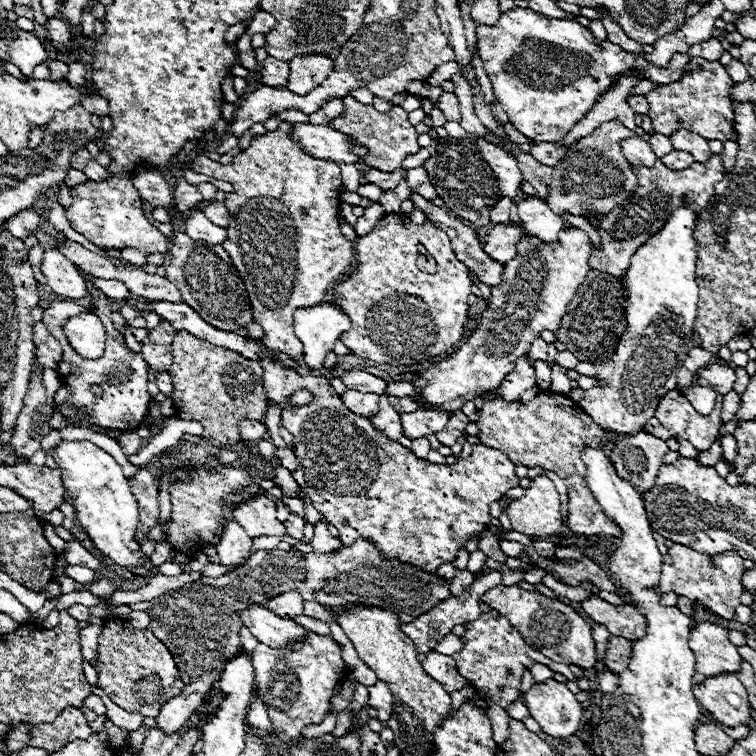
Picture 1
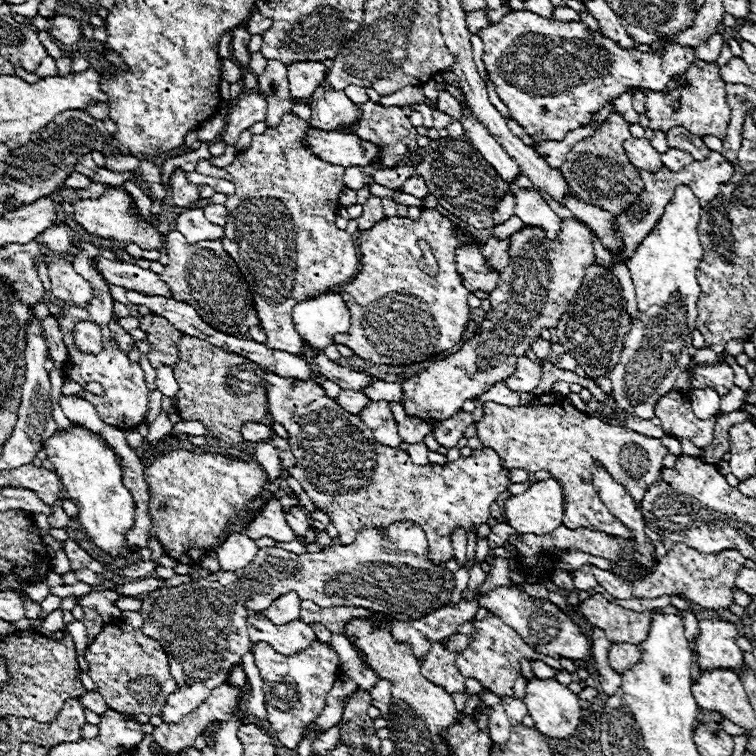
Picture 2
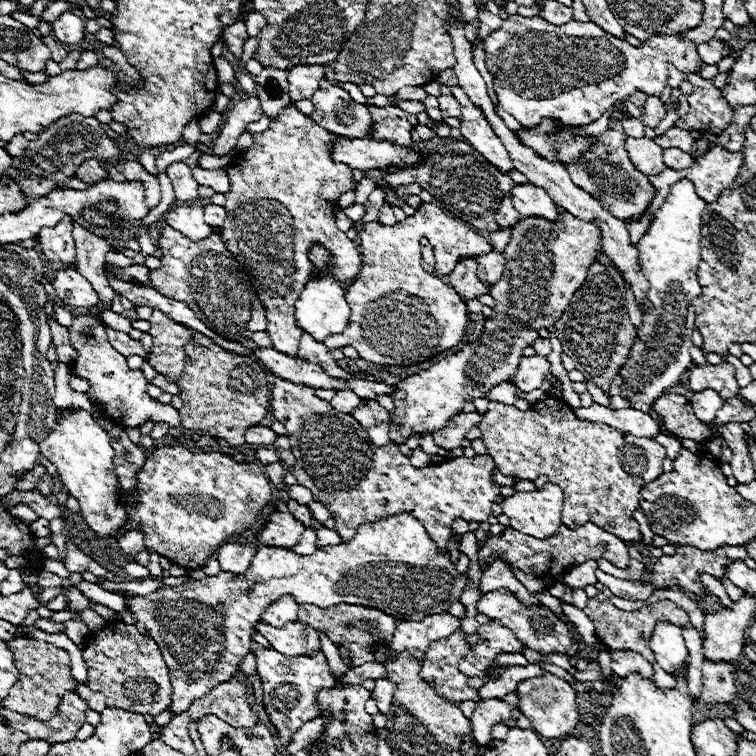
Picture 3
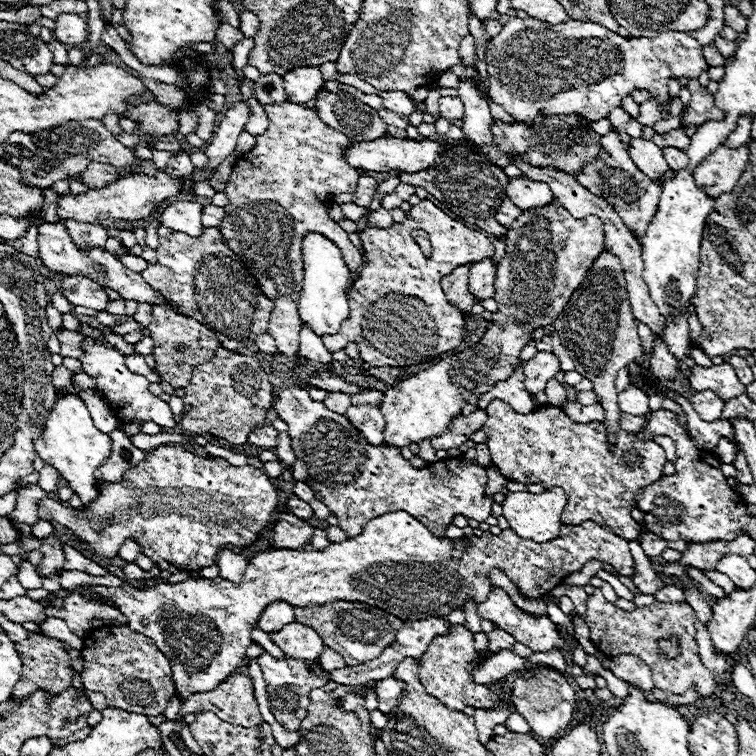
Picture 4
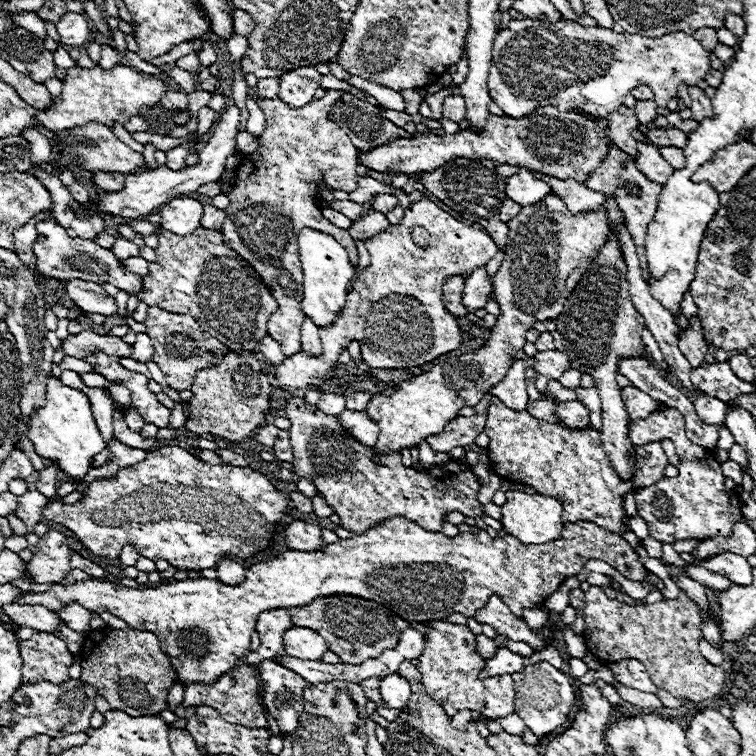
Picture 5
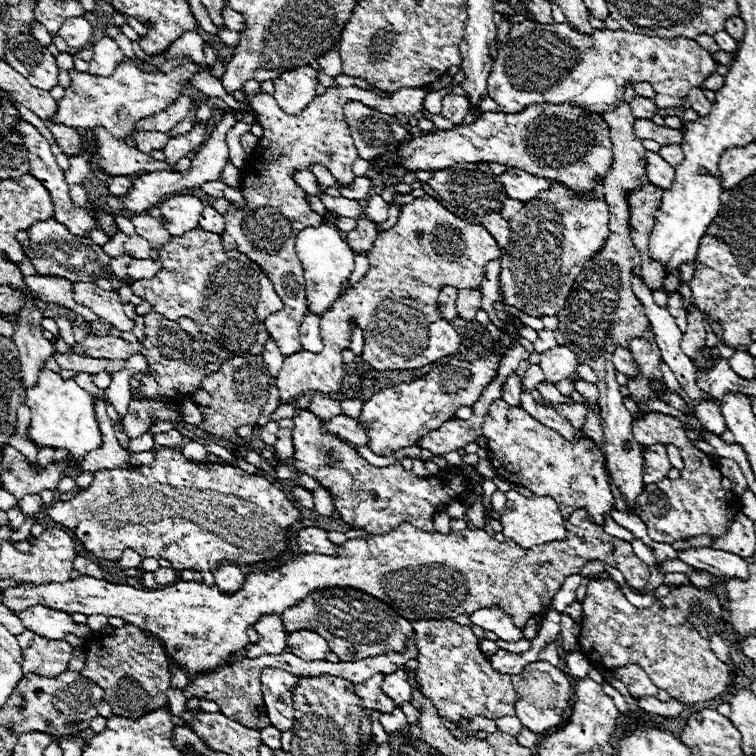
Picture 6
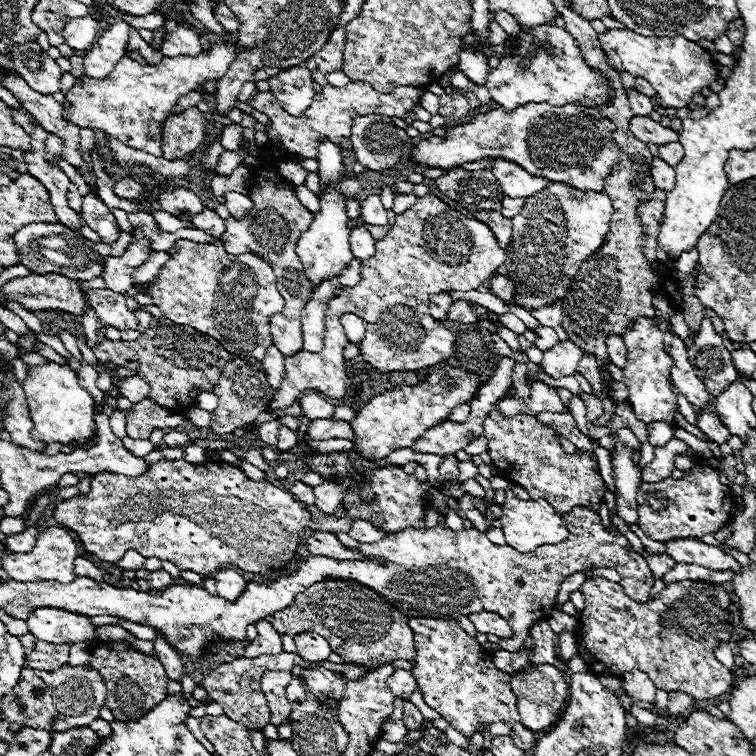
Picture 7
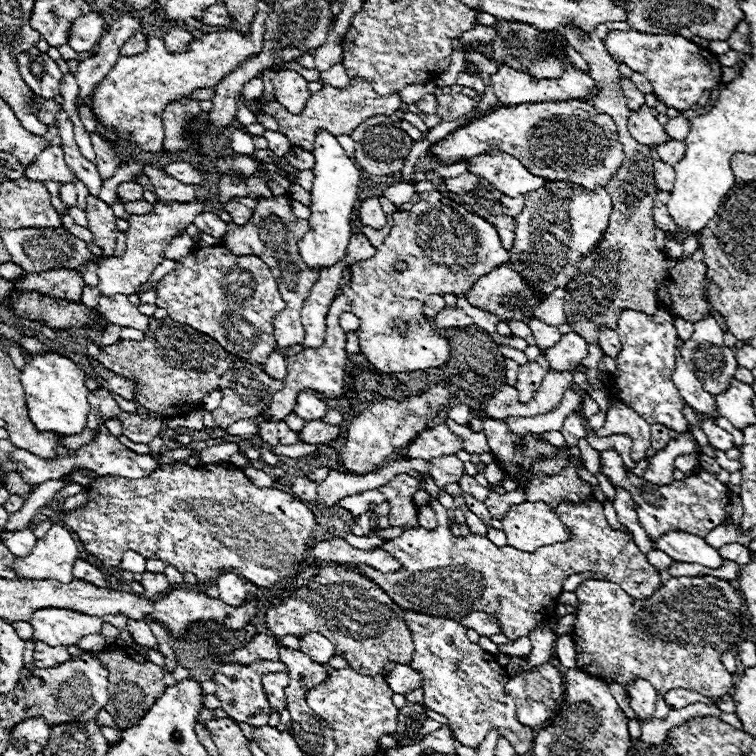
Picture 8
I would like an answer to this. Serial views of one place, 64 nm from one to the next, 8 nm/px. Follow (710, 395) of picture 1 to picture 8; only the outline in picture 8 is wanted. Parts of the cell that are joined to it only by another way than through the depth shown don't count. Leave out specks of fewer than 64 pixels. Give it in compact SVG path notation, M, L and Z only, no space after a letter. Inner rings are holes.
M704 418L704 420L702 420L702 430L704 430L706 438L710 440L710 444L712 444L714 448L724 450L724 452L732 448L732 434L726 432L726 430L722 430L722 428L718 428L714 418Z

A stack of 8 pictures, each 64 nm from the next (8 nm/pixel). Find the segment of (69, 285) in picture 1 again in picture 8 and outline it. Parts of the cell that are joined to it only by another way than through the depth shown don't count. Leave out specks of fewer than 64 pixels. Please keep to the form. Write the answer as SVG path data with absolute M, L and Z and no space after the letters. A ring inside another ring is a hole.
M114 294L114 296L100 296L96 310L102 314L102 318L114 326L120 328L136 328L146 332L148 328L148 318L138 312L136 306L128 302L124 294Z

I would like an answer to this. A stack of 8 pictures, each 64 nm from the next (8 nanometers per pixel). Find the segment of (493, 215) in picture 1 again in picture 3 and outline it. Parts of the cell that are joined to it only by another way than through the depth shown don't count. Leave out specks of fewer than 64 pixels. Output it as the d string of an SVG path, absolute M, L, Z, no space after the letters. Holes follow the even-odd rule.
M506 194L506 196L502 198L500 208L496 210L494 218L496 218L496 224L498 224L498 226L510 226L510 224L514 224L514 222L520 220L520 214L516 212L516 208L514 208L514 204L512 204L510 194Z

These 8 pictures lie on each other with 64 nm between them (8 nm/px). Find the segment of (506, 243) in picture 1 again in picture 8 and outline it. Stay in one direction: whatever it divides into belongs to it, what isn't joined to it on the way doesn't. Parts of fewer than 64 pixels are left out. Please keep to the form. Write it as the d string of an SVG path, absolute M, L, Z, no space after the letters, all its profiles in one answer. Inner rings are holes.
M458 306L454 308L448 308L448 310L442 310L438 316L432 318L432 322L436 324L436 328L462 328L462 326L470 326L472 324L472 318Z

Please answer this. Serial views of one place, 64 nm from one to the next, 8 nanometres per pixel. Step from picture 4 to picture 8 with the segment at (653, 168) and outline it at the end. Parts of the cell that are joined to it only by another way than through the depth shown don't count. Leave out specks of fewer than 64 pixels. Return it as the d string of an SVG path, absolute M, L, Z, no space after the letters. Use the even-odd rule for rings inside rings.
M656 160L654 162L654 180L656 180L656 186L660 190L670 192L674 188L674 168Z

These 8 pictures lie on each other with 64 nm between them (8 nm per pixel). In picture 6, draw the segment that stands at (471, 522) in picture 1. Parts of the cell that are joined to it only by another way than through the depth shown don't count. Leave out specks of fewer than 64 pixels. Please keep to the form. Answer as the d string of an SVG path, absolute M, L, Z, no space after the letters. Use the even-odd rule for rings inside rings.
M300 408L292 416L292 442L294 442L294 466L300 474L312 476L322 488L332 494L334 508L350 528L362 528L366 532L388 532L396 524L408 520L416 528L434 532L434 514L452 502L462 502L472 496L470 478L460 468L444 468L434 476L420 478L412 470L404 470L400 462L390 468L376 468L368 464L350 442L322 430L324 420L314 412Z

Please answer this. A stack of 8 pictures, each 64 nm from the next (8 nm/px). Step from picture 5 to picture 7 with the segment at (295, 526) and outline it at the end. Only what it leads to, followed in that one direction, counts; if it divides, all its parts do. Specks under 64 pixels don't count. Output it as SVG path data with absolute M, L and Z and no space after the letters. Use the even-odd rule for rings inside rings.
M312 532L304 538L304 544L312 556L328 556L336 560L352 560L352 558L364 558L356 550L348 550L338 542L338 538L330 532Z

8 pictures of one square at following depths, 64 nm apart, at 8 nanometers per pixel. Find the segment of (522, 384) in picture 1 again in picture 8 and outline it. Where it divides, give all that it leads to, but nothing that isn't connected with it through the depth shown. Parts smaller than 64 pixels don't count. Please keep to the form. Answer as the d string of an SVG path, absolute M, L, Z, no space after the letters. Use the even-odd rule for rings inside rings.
M570 332L562 336L562 340L548 348L544 354L552 372L566 372L574 370L580 364L580 360L588 354L588 344L584 338Z

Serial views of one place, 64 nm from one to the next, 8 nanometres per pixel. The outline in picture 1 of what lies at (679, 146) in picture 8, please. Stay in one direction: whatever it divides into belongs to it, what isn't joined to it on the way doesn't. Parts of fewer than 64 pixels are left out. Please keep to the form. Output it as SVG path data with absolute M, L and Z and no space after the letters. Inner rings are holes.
M672 150L670 154L662 156L662 162L668 164L668 168L676 168L676 170L684 170L690 168L690 164L694 164L694 156L690 152L682 152L682 150Z

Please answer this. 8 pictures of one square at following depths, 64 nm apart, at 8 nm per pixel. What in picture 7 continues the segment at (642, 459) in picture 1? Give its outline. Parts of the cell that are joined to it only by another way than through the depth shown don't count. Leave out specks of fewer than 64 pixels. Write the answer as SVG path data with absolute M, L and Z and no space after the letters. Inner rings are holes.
M494 406L484 420L482 436L488 440L488 454L492 458L492 464L498 468L498 474L504 480L512 480L526 488L532 500L552 500L552 506L560 514L566 514L576 506L588 506L598 512L600 504L604 502L606 484L598 472L596 456L584 450L566 454L558 442L556 432L540 424L534 416L502 416ZM670 440L664 446L654 448L654 460L642 468L642 480L644 482L660 482L670 476L674 470L674 454L686 452L686 444L682 440Z

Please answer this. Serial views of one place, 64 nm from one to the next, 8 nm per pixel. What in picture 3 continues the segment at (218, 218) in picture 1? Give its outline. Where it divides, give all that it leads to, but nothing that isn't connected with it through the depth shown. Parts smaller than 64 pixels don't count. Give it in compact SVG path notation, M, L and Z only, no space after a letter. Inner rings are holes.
M216 204L204 206L204 220L208 220L208 224L220 228L224 224L224 218L226 218L226 208L224 206L216 206Z

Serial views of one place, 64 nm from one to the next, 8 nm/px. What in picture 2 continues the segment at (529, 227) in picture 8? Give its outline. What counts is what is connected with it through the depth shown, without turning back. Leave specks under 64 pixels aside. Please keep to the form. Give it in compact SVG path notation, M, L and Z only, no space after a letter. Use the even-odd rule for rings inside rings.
M562 220L558 240L548 240L548 238L544 238L544 232L540 232L538 228L528 228L528 226L520 228L516 234L512 234L510 240L512 240L510 242L512 260L500 274L500 282L496 284L496 288L490 292L492 310L486 312L480 334L476 334L474 338L464 342L464 346L456 354L450 354L450 356L434 362L428 370L420 372L418 376L414 376L402 384L402 388L404 388L402 406L408 414L418 416L418 418L448 420L462 408L464 400L474 400L476 396L488 392L498 382L504 382L508 376L512 376L512 372L516 370L518 358L526 354L526 350L532 346L532 340L540 338L540 330L544 330L544 328L552 330L558 326L572 296L576 294L578 286L584 280L584 270L594 264L592 232L584 224L574 222L574 220Z

